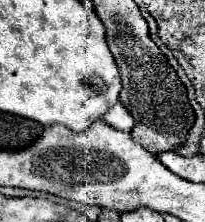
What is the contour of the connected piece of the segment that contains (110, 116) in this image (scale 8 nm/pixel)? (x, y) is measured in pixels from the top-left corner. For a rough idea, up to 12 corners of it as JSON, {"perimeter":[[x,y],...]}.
{"perimeter":[[121,102],[103,116],[115,130],[131,132],[133,116]]}

